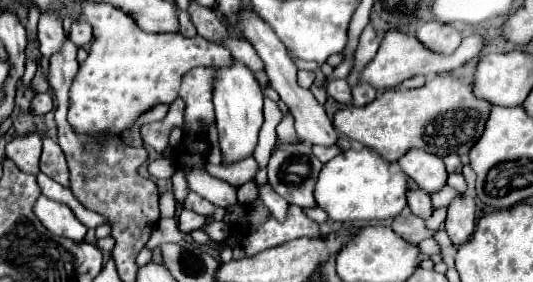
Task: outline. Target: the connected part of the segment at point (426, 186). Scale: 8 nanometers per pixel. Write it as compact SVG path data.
M411 149L411 153L405 153L397 163L403 173L427 193L439 191L447 181L443 159L425 149Z

